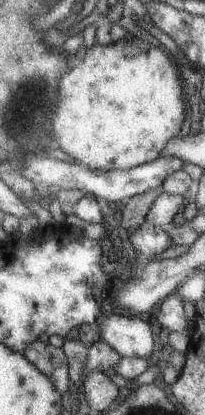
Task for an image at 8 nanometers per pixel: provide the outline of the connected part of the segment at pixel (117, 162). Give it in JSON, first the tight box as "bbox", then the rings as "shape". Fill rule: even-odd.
{"bbox":[52,37,185,171],"shape":[[[121,37],[109,45],[93,44],[85,50],[81,50],[77,61],[73,67],[62,78],[59,78],[59,102],[55,108],[56,114],[52,114],[52,138],[56,140],[58,148],[62,152],[74,159],[74,164],[84,165],[92,170],[109,171],[114,169],[131,169],[132,167],[141,165],[142,163],[154,160],[161,154],[164,142],[168,142],[170,136],[175,136],[180,130],[182,120],[185,120],[184,102],[182,102],[182,88],[180,88],[180,80],[178,80],[178,72],[172,66],[172,62],[168,60],[168,56],[150,45],[147,49],[138,53],[134,57],[126,57],[123,52],[123,46],[126,40]]]}

